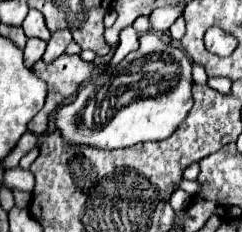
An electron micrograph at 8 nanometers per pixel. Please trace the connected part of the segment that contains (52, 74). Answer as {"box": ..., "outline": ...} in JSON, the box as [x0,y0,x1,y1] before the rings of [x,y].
{"box":[28,54,96,136],"outline":[[[62,54],[60,58],[56,58],[50,64],[38,60],[30,70],[48,84],[46,104],[30,120],[30,126],[28,126],[28,132],[40,136],[48,128],[48,116],[62,104],[62,100],[74,96],[82,82],[94,78],[96,76],[96,68],[90,62],[84,62],[80,56]]]}

